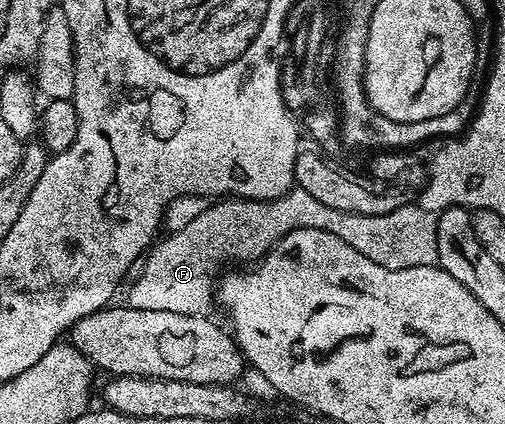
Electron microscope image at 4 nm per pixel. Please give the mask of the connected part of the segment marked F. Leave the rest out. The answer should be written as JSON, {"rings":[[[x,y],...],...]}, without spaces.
{"rings":[[[298,186],[276,200],[223,198],[210,203],[185,229],[165,235],[163,241],[160,239],[150,249],[147,265],[139,268],[137,282],[126,293],[126,303],[137,310],[207,316],[211,303],[214,305],[217,300],[219,267],[226,260],[258,261],[283,237],[302,228],[325,230],[325,234],[333,234],[341,238],[341,242],[349,242],[353,250],[365,254],[365,258],[373,258],[377,266],[385,266],[389,270],[438,265],[436,219],[436,213],[426,212],[418,206],[400,206],[397,210],[376,216],[337,210]]]}

